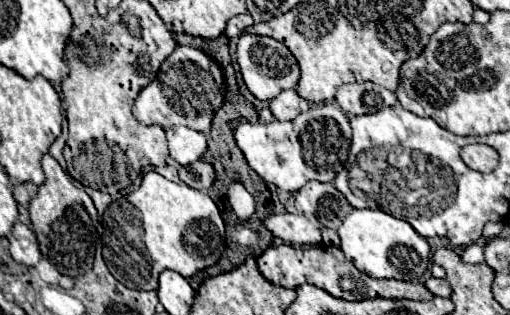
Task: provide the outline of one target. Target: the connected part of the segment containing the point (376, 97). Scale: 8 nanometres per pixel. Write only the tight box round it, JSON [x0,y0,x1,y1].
[335,82,399,118]

